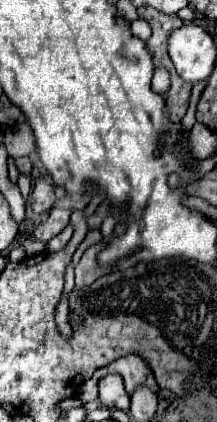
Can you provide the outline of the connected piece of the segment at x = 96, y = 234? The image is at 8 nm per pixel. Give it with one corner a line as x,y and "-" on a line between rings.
89,230
83,242
78,246
75,253
72,256
72,265
76,266
79,262
82,254
88,249
90,246
101,242
103,239
100,230

